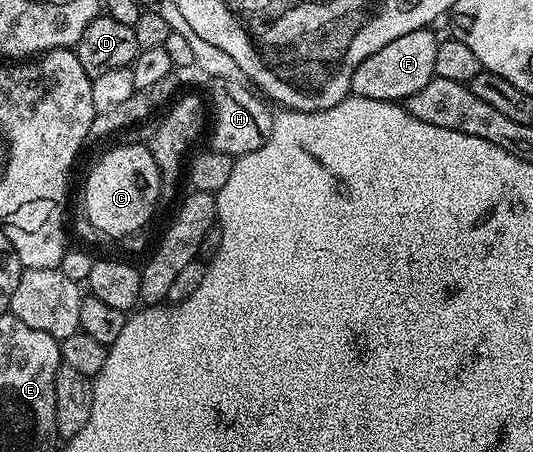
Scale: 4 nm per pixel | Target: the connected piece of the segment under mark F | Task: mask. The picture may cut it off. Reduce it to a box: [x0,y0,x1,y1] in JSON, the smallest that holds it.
[351,27,439,103]

